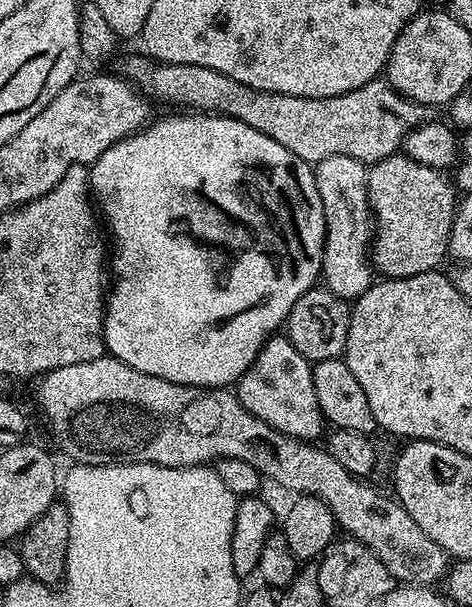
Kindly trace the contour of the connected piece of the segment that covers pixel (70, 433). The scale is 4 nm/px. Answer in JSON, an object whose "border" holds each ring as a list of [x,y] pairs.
{"border":[[[103,355],[100,359],[92,359],[88,363],[72,363],[68,367],[60,367],[50,373],[44,373],[37,385],[38,405],[42,408],[42,413],[46,416],[47,423],[50,424],[50,433],[58,440],[59,447],[71,457],[69,459],[71,462],[80,465],[163,465],[164,467],[183,469],[189,465],[217,463],[223,461],[226,457],[228,459],[244,459],[244,463],[252,463],[252,467],[256,467],[256,471],[261,473],[267,482],[275,481],[280,488],[291,489],[291,494],[318,497],[324,503],[328,503],[328,507],[334,513],[337,528],[341,532],[343,529],[346,532],[343,534],[349,535],[360,544],[367,545],[378,556],[380,561],[384,563],[384,567],[388,567],[388,571],[393,575],[395,582],[430,587],[435,584],[433,581],[441,582],[448,572],[448,555],[446,552],[432,539],[428,539],[428,535],[424,535],[424,531],[420,531],[420,527],[416,527],[416,519],[412,519],[412,515],[408,515],[408,511],[403,505],[399,505],[393,496],[385,497],[380,490],[373,489],[370,485],[365,485],[367,483],[365,480],[359,479],[346,471],[344,467],[336,463],[336,460],[327,453],[325,448],[309,441],[297,441],[295,437],[286,437],[280,431],[268,427],[268,423],[256,419],[256,415],[249,413],[238,402],[237,392],[231,391],[229,388],[201,389],[195,385],[168,383],[168,379],[156,379],[156,375],[144,375],[144,371],[136,371],[124,364],[120,358],[109,355]]]}

